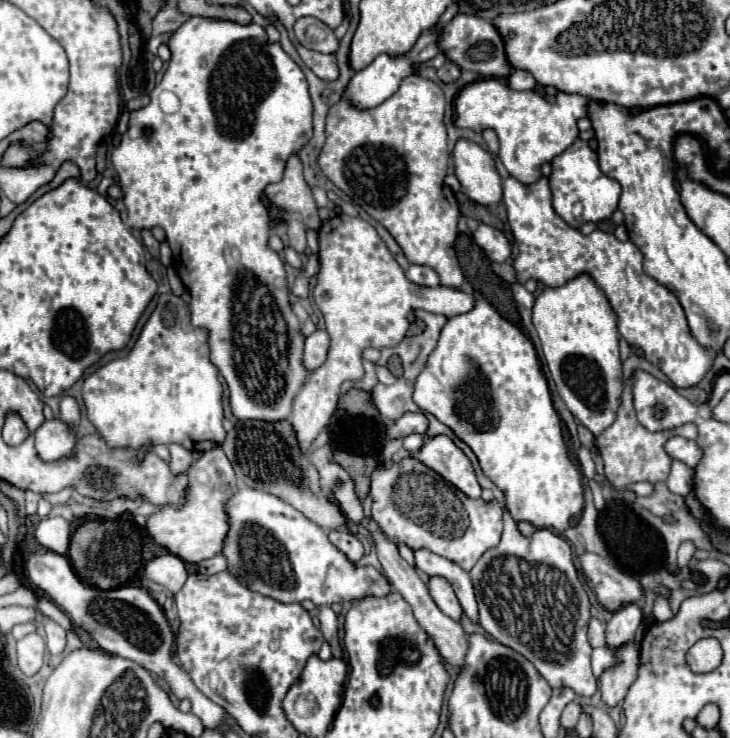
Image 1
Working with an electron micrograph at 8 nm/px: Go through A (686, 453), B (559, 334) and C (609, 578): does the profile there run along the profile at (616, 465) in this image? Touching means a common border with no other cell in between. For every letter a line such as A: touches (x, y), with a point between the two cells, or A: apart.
A: touches (669, 438)
B: touches (615, 417)
C: apart

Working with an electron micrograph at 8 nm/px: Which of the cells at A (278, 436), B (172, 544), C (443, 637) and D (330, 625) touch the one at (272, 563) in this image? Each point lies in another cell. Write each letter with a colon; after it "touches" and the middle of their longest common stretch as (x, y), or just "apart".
A: touches (285, 502)
B: touches (227, 517)
C: touches (389, 581)
D: touches (325, 605)

